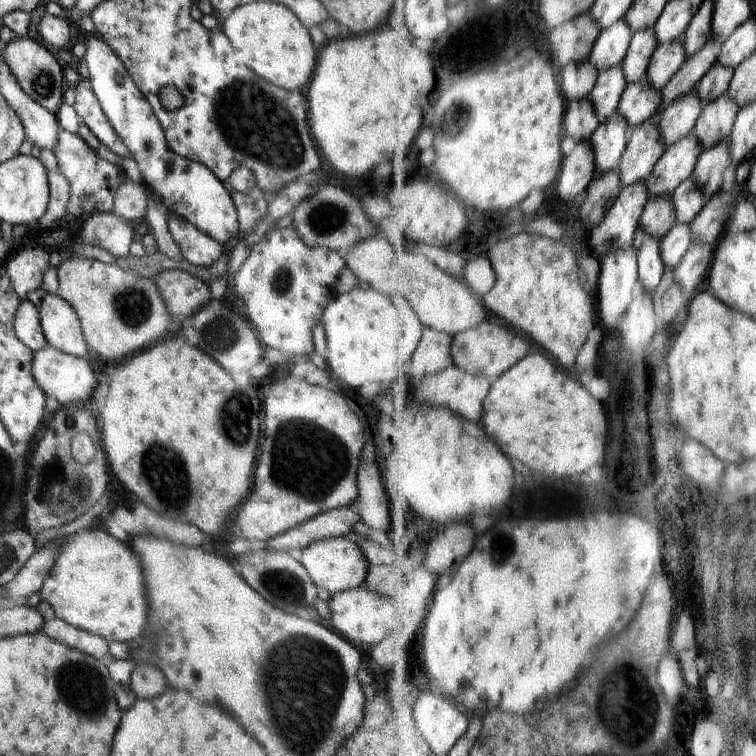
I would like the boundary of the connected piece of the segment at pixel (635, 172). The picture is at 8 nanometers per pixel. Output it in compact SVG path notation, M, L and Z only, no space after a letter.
M653 120L629 133L628 146L620 168L626 188L638 183L646 184L669 147L660 122L656 124Z

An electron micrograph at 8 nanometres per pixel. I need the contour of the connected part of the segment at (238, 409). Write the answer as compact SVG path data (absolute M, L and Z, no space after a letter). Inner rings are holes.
M184 336L179 338L168 338L166 342L158 342L154 346L150 346L148 350L142 352L134 352L129 357L125 357L124 362L120 366L114 365L116 372L109 378L109 390L106 396L105 405L100 410L99 430L103 440L103 447L109 462L110 470L114 470L116 478L124 484L124 488L128 492L132 492L136 498L140 498L140 502L144 503L150 510L154 510L162 518L168 518L172 522L188 523L188 526L196 526L198 530L210 534L210 536L222 536L222 532L230 524L232 510L243 503L246 498L246 492L250 488L252 491L252 466L254 466L254 456L256 456L256 448L258 448L258 436L260 436L260 410L262 410L262 402L260 406L222 406L228 400L228 394L232 390L240 390L238 384L232 380L232 377L218 362L210 358L208 354L204 354L197 346L190 346Z

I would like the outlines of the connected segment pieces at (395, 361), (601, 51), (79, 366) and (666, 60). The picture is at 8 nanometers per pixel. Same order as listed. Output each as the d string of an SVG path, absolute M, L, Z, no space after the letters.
M357 286L353 290L336 295L324 307L321 324L325 331L329 371L340 382L362 391L374 390L382 385L391 385L398 378L410 378L410 367L416 349L426 332L426 325L412 303L403 297L391 298L372 288Z
M626 19L602 29L590 62L599 71L608 70L612 66L622 67L628 58L634 36L635 34Z
M50 345L42 350L34 350L32 354L34 354L32 356L32 378L46 396L55 398L57 403L60 402L60 408L72 402L86 402L90 396L93 396L94 389L97 387L96 378L87 360L80 360L76 356L60 352Z
M685 40L664 41L652 59L648 74L649 81L658 90L664 90L682 70L688 59Z

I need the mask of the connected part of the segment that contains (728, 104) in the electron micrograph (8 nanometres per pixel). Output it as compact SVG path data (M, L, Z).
M729 92L704 105L703 114L693 133L702 144L702 154L716 148L720 142L731 139L739 111L738 102Z

